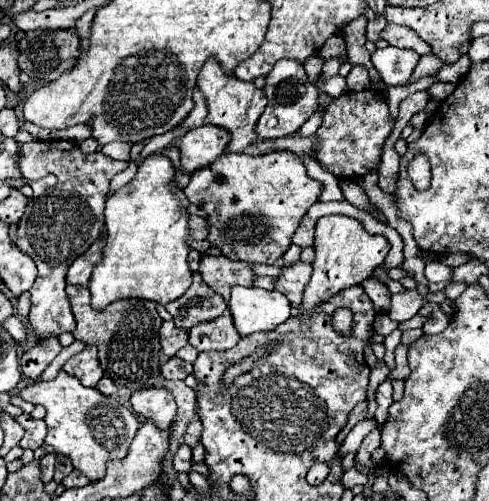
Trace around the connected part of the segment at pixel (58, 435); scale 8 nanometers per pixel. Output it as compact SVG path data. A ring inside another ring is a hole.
M59 371L53 381L33 383L19 391L19 397L47 409L47 437L45 443L55 449L55 453L67 455L73 467L81 471L89 481L99 481L105 477L105 465L111 459L123 459L127 449L139 429L135 415L113 397L101 395L97 389L83 387L77 377Z

